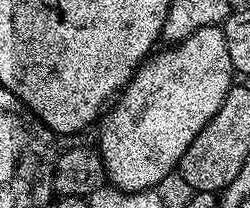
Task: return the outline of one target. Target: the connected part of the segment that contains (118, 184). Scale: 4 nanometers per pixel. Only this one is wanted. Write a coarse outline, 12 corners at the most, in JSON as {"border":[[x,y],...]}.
{"border":[[220,26],[160,48],[102,114],[122,192],[154,190],[233,84]]}

